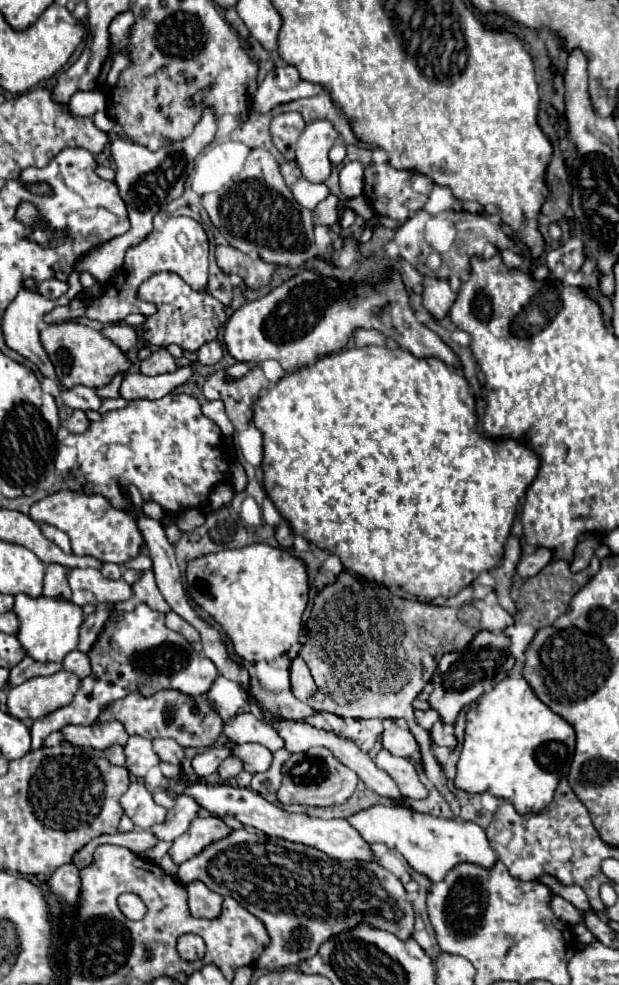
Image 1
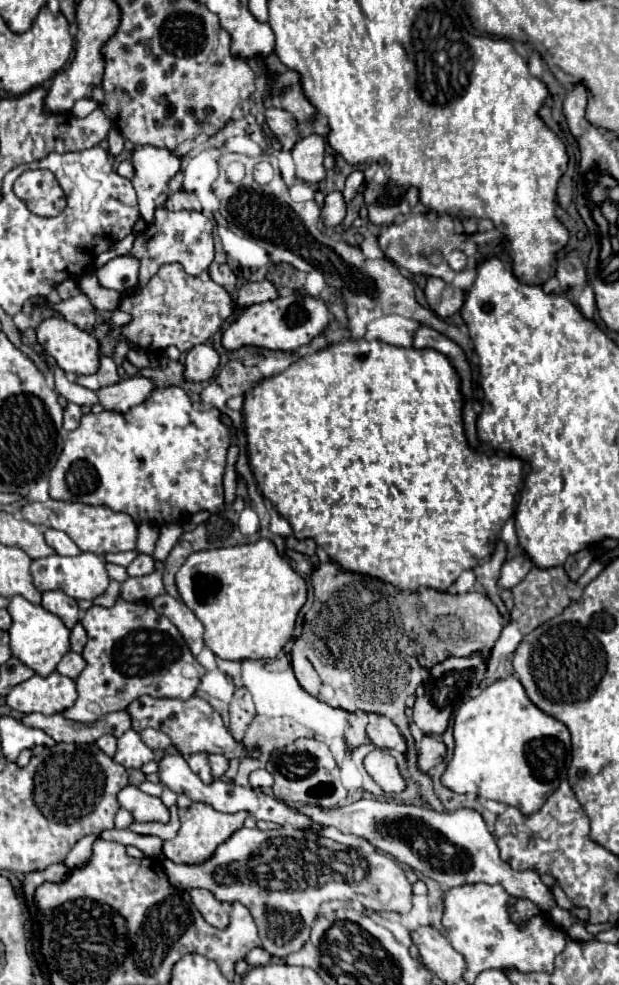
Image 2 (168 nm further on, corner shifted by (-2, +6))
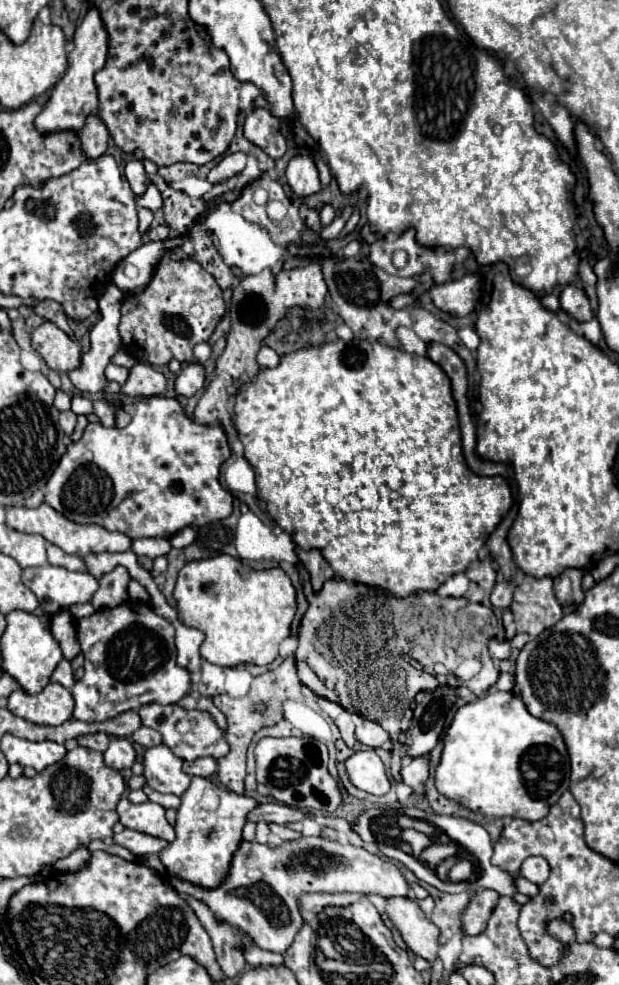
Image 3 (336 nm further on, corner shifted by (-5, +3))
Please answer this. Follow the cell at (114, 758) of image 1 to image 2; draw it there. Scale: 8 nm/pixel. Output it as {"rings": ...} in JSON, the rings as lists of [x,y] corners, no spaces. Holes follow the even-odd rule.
{"rings":[[[105,735],[105,737],[99,737],[99,739],[95,741],[95,745],[97,745],[105,755],[113,757],[113,755],[115,755],[115,749],[117,749],[117,739],[115,739],[113,735]]]}

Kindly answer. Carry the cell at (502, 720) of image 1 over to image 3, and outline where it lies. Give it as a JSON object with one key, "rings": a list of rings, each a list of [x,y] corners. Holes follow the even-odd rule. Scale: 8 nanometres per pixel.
{"rings":[[[490,692],[472,704],[458,708],[446,736],[442,760],[436,768],[436,788],[450,800],[482,814],[482,816],[514,816],[522,820],[542,820],[548,808],[570,786],[570,758],[560,730],[532,716],[520,694],[514,692]]]}

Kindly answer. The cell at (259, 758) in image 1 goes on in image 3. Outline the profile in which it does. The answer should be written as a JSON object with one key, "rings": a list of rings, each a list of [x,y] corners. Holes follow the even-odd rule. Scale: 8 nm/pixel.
{"rings":[[[144,704],[138,710],[142,724],[148,728],[154,728],[162,734],[164,744],[182,760],[196,760],[202,756],[212,756],[212,758],[222,758],[228,754],[228,742],[224,738],[224,730],[218,728],[214,718],[208,712],[202,710],[186,710],[178,704],[172,706],[162,706],[162,704]]]}

